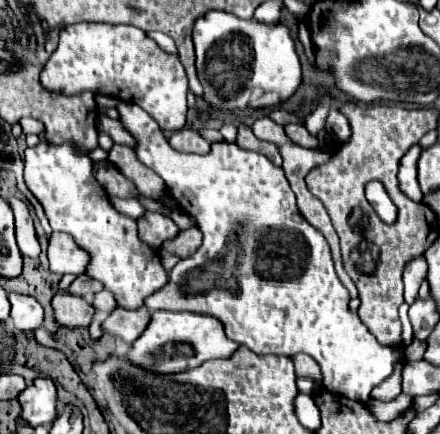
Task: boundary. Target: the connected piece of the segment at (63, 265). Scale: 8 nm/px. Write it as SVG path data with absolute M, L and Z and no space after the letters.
M53 233L49 237L47 257L49 257L49 271L59 275L65 273L81 275L85 271L85 265L89 263L89 255L77 243L73 243L69 235L63 233Z

